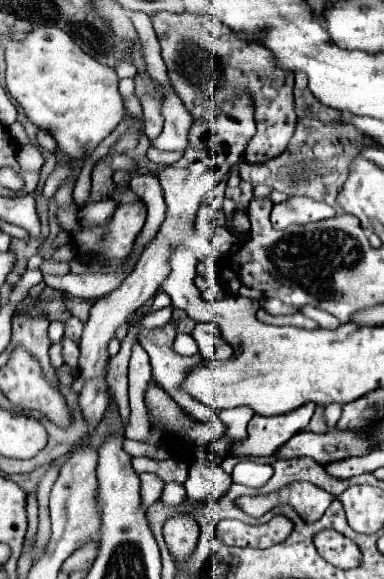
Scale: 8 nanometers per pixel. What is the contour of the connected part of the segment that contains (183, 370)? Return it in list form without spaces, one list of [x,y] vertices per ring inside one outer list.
[[[168,323],[161,328],[153,328],[153,330],[141,330],[139,334],[139,344],[145,348],[145,352],[149,354],[151,358],[151,368],[153,368],[153,380],[157,384],[163,386],[163,390],[181,406],[185,408],[193,418],[197,418],[199,422],[209,422],[211,418],[216,416],[215,411],[202,403],[194,400],[191,396],[187,396],[187,392],[181,390],[181,384],[183,380],[191,374],[191,370],[195,370],[205,358],[203,356],[179,356],[175,350],[173,350],[173,340],[177,335],[175,324]]]

